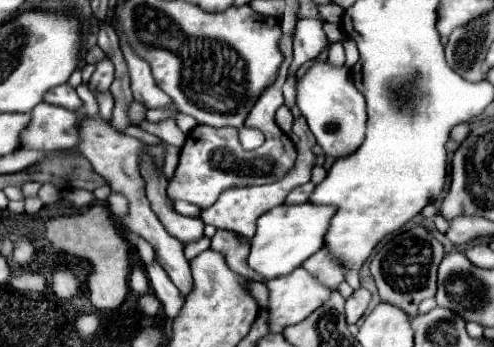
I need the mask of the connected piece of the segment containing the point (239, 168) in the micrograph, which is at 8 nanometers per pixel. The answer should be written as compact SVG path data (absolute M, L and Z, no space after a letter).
M283 33L281 36L280 50L284 56L283 64L277 72L277 80L265 88L265 94L259 96L257 104L251 108L245 126L247 128L257 128L265 134L265 144L259 146L257 150L243 150L239 144L237 128L209 128L209 126L197 126L187 134L187 140L179 152L179 166L175 170L175 176L171 178L167 186L169 198L179 198L187 200L191 204L197 204L201 210L209 208L213 202L217 201L219 194L225 188L235 188L235 186L255 186L255 184L271 184L275 180L281 180L281 176L287 174L287 170L295 164L297 150L289 136L281 132L281 128L275 124L275 110L283 106L283 92L281 86L286 80L287 66L293 60L293 38Z

